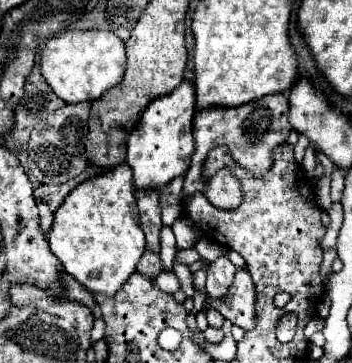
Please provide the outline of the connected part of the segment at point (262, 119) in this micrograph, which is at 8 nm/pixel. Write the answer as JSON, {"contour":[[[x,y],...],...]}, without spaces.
{"contour":[[[273,94],[267,98],[259,98],[255,102],[247,102],[247,106],[237,108],[215,108],[215,110],[203,110],[195,116],[193,122],[193,140],[195,140],[195,152],[191,158],[191,166],[185,174],[181,198],[187,200],[193,192],[199,190],[199,176],[203,160],[207,158],[209,150],[215,146],[227,146],[231,158],[235,164],[239,164],[249,174],[261,176],[273,166],[273,150],[281,144],[285,144],[287,134],[291,132],[291,126],[287,122],[289,104],[283,94]]]}

